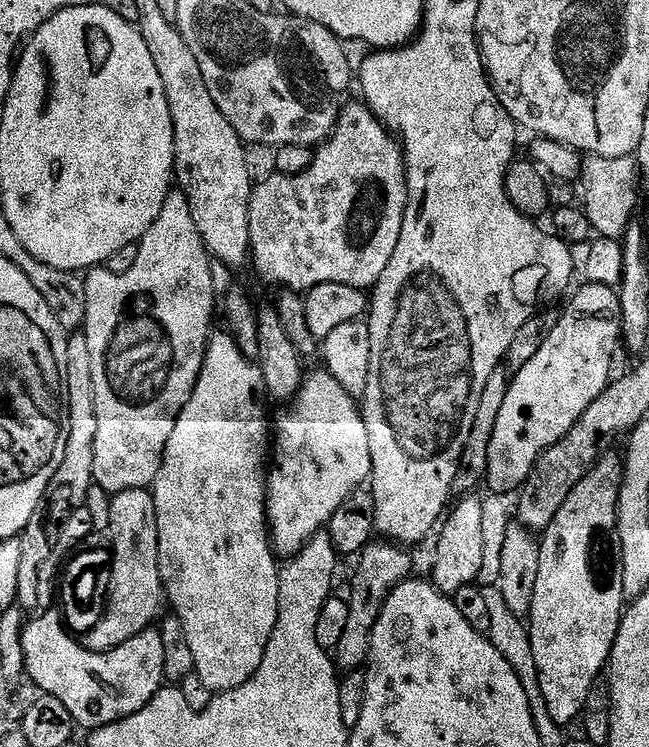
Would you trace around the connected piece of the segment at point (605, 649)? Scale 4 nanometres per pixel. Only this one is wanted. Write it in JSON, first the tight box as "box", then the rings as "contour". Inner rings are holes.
{"box":[530,454,626,724],"contour":[[[616,454],[603,456],[586,474],[586,478],[575,487],[563,510],[556,516],[554,533],[556,540],[548,536],[542,540],[540,550],[540,584],[535,587],[530,633],[532,640],[531,663],[536,663],[536,672],[540,675],[540,692],[544,695],[544,704],[552,714],[556,724],[572,724],[584,712],[588,699],[592,696],[592,687],[600,675],[605,675],[612,658],[612,647],[624,619],[626,597],[619,583],[600,585],[596,581],[596,572],[592,569],[592,543],[599,532],[617,527],[620,514],[620,495],[625,487],[625,465]]]}

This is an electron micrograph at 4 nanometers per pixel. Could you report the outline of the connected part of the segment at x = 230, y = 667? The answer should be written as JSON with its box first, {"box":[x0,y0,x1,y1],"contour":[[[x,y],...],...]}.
{"box":[154,335,282,694],"contour":[[[217,335],[215,339],[208,345],[208,354],[204,357],[204,370],[200,373],[200,381],[196,383],[196,393],[192,396],[192,401],[184,408],[182,414],[178,418],[176,423],[176,432],[172,435],[172,438],[166,450],[164,451],[164,464],[160,468],[160,473],[156,479],[154,485],[154,495],[156,497],[156,509],[158,510],[158,524],[160,526],[160,567],[164,571],[164,587],[166,589],[166,600],[176,611],[177,616],[180,618],[181,624],[184,626],[183,633],[185,639],[188,641],[188,645],[191,648],[191,653],[194,654],[194,660],[196,662],[195,675],[200,676],[201,682],[199,682],[205,689],[208,689],[212,694],[219,694],[221,692],[229,692],[234,690],[238,686],[242,686],[247,680],[252,678],[258,669],[262,666],[264,661],[264,655],[268,652],[268,644],[272,641],[272,635],[276,630],[276,624],[280,621],[280,602],[282,599],[282,568],[276,565],[278,561],[277,553],[274,551],[274,545],[270,535],[270,521],[268,518],[268,493],[270,491],[268,482],[266,479],[266,469],[270,464],[270,420],[268,424],[268,408],[264,405],[264,384],[266,388],[266,375],[263,368],[255,359],[249,358],[243,349],[240,348],[239,343],[230,335],[220,336]]]}

